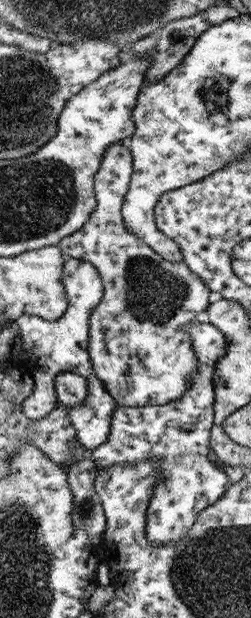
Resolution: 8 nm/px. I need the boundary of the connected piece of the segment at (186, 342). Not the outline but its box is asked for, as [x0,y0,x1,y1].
[61,142,215,407]

